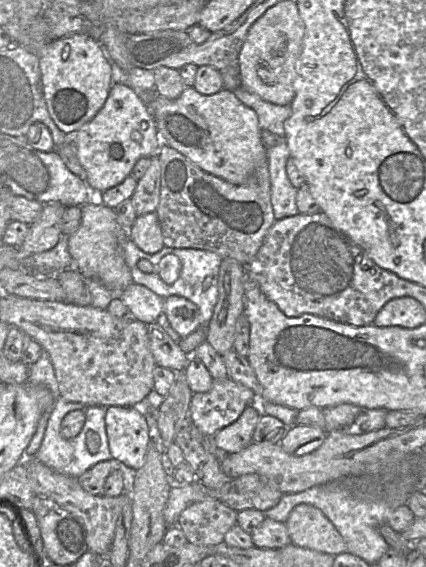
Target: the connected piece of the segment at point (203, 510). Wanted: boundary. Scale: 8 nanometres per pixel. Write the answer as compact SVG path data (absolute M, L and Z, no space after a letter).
M207 499L195 502L184 509L177 526L188 543L217 545L224 542L226 532L237 523L237 512L224 503Z

